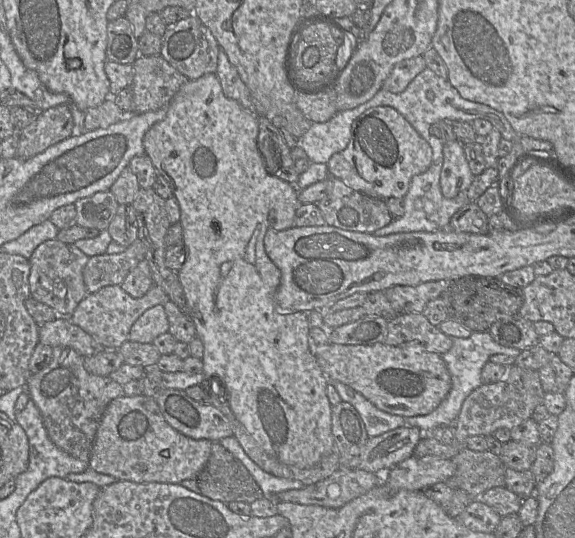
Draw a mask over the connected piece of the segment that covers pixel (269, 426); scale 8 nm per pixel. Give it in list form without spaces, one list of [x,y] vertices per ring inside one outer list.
[[[206,74],[196,80],[188,80],[173,97],[168,105],[166,117],[152,126],[144,136],[145,155],[148,156],[157,174],[169,183],[172,193],[180,207],[180,223],[183,229],[183,244],[188,250],[188,257],[178,271],[179,280],[186,297],[186,314],[195,325],[196,334],[203,342],[203,373],[206,376],[219,378],[224,385],[229,406],[237,420],[260,445],[265,452],[279,461],[299,468],[309,468],[318,464],[321,459],[335,449],[332,434],[331,409],[327,397],[328,379],[319,366],[315,351],[309,337],[308,311],[280,311],[274,301],[275,293],[281,282],[281,271],[269,258],[264,247],[264,237],[268,230],[283,231],[294,227],[294,217],[300,205],[299,191],[296,187],[278,177],[270,175],[263,164],[257,147],[259,133],[258,115],[243,108],[237,101],[227,98],[222,90],[217,75]]]

